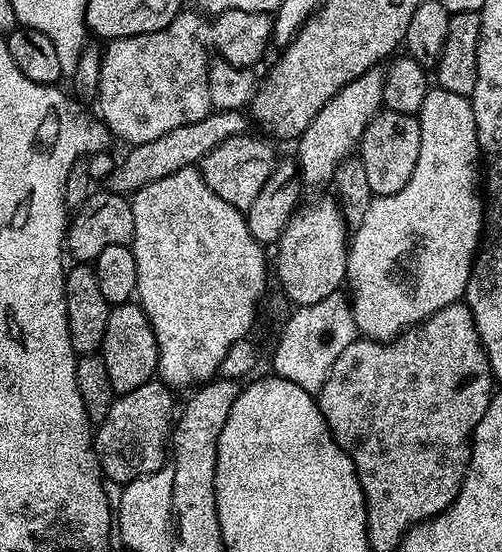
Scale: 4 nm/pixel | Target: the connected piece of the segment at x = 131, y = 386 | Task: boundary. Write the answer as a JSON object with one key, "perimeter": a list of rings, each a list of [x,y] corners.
{"perimeter":[[[136,302],[114,304],[109,309],[107,330],[99,349],[103,362],[107,362],[107,375],[111,377],[114,393],[139,390],[139,386],[148,384],[158,375],[157,339],[153,333],[147,314]]]}

